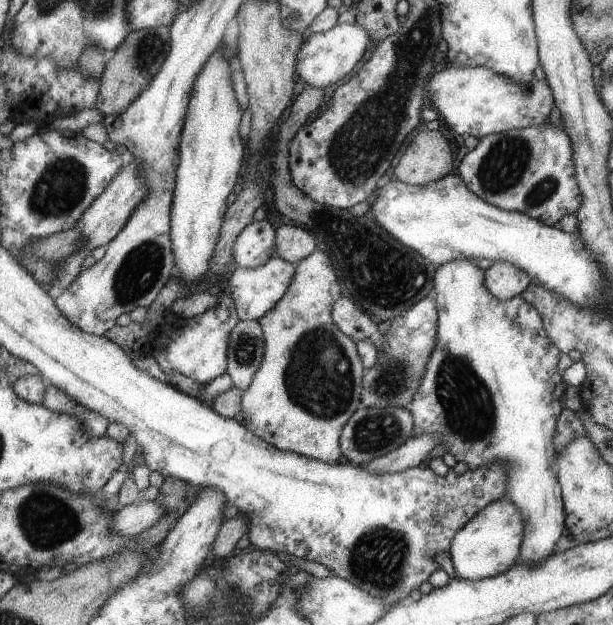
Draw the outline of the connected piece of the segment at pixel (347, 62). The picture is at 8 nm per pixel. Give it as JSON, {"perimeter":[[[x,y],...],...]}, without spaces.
{"perimeter":[[[341,23],[324,33],[308,35],[298,54],[297,74],[305,85],[323,89],[341,82],[341,78],[349,76],[359,60],[365,56],[367,46],[372,37],[361,25],[355,23]]]}

